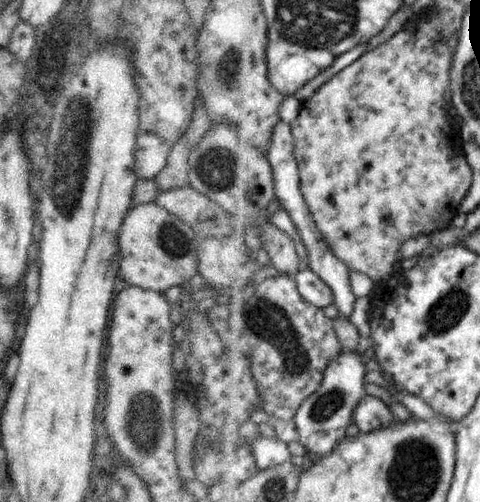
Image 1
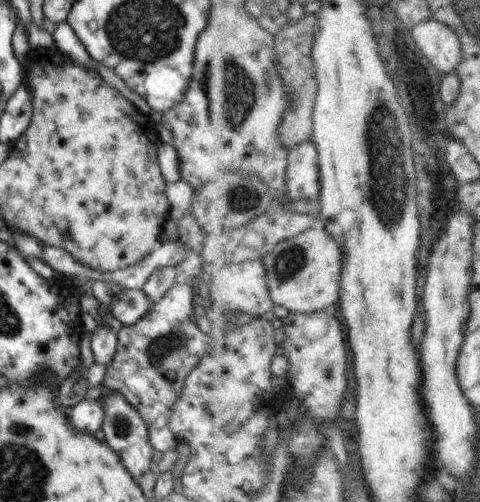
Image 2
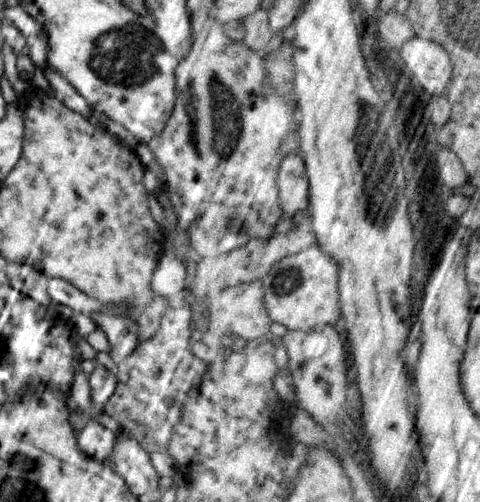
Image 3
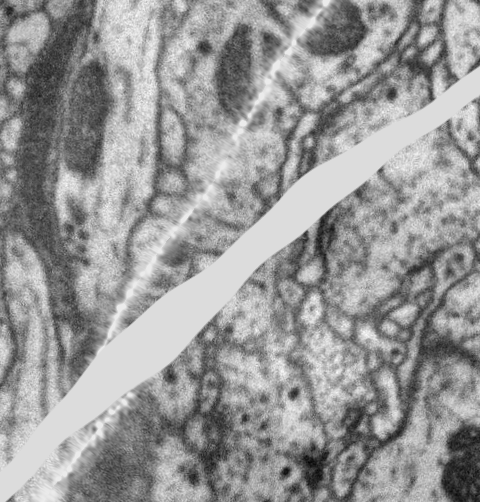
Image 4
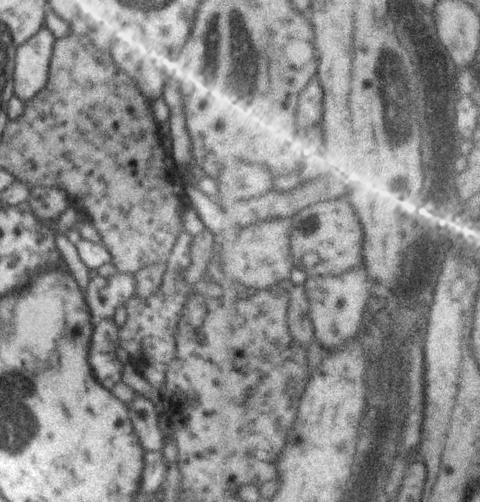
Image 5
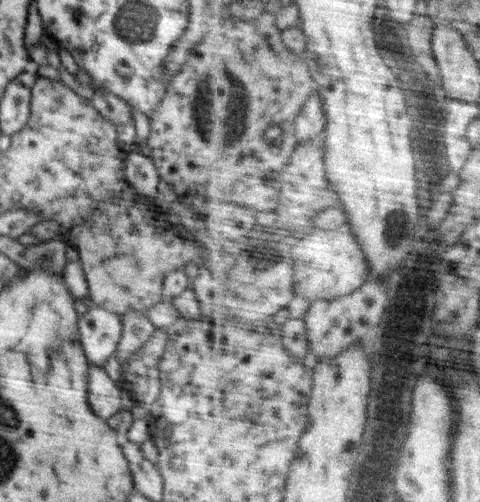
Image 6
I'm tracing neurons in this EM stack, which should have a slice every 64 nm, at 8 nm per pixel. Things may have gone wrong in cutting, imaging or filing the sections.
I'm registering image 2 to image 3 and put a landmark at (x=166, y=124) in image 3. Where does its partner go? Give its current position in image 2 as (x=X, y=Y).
(x=179, y=97)

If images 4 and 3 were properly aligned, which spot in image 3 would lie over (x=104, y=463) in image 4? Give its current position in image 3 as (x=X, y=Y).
(x=390, y=454)

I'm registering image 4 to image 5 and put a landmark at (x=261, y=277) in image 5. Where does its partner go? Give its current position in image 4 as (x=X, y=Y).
(x=238, y=332)

